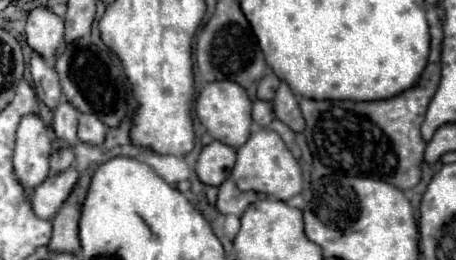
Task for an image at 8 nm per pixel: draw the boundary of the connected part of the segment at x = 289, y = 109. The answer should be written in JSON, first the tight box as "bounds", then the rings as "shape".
{"bounds":[274,81,304,131],"shape":[[[284,81],[280,83],[278,95],[274,97],[274,109],[276,109],[276,117],[284,121],[292,131],[304,131],[304,117],[300,113],[298,99]]]}

